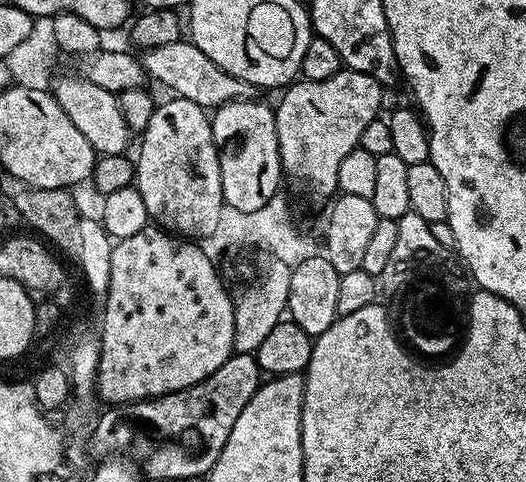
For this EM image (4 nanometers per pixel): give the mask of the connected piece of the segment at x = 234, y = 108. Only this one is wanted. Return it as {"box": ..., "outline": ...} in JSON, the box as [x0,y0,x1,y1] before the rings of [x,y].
{"box":[210,99,284,212],"outline":[[[243,99],[219,105],[213,110],[210,122],[218,149],[223,199],[228,207],[244,212],[259,211],[264,207],[264,203],[279,192],[278,180],[284,177],[274,109],[254,100]]]}

